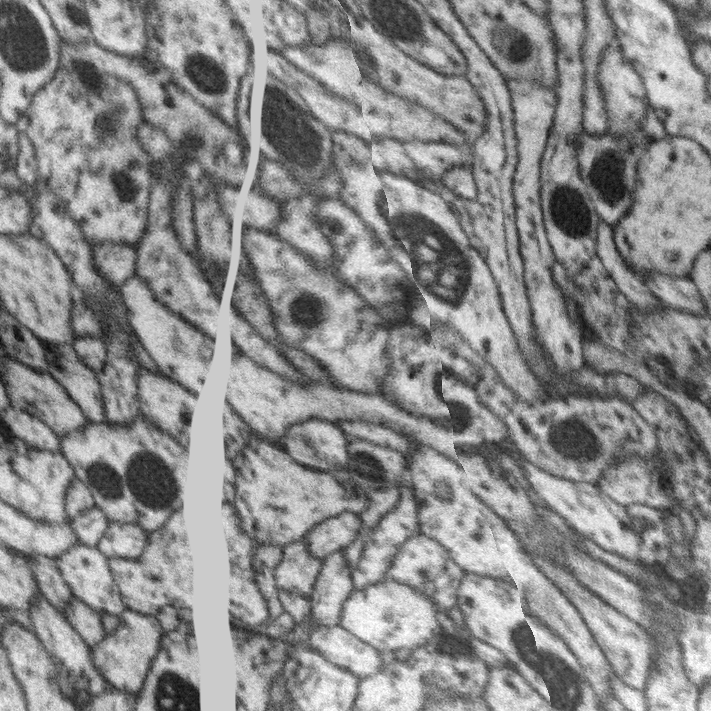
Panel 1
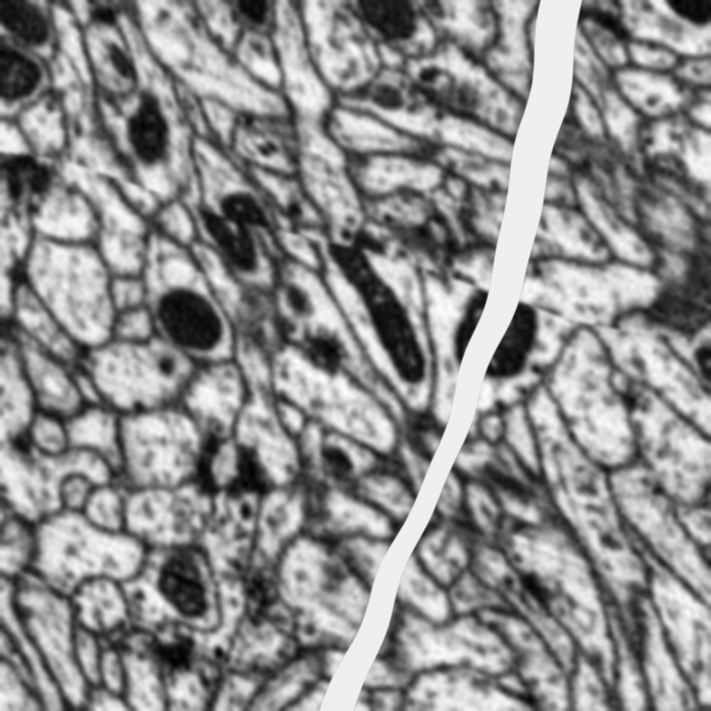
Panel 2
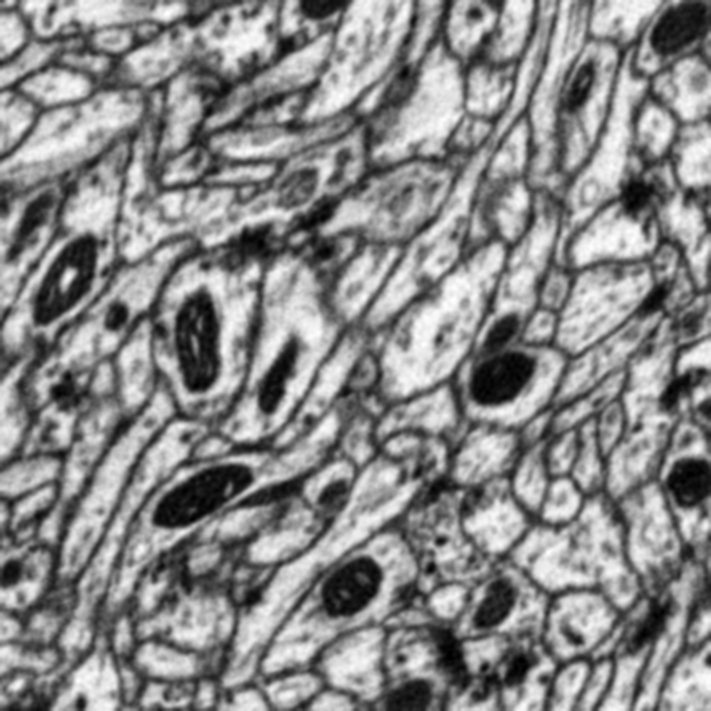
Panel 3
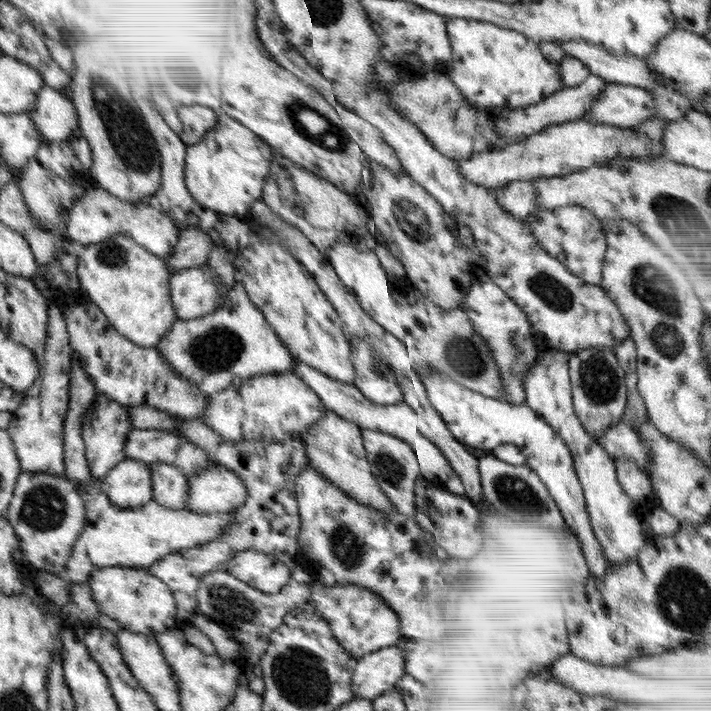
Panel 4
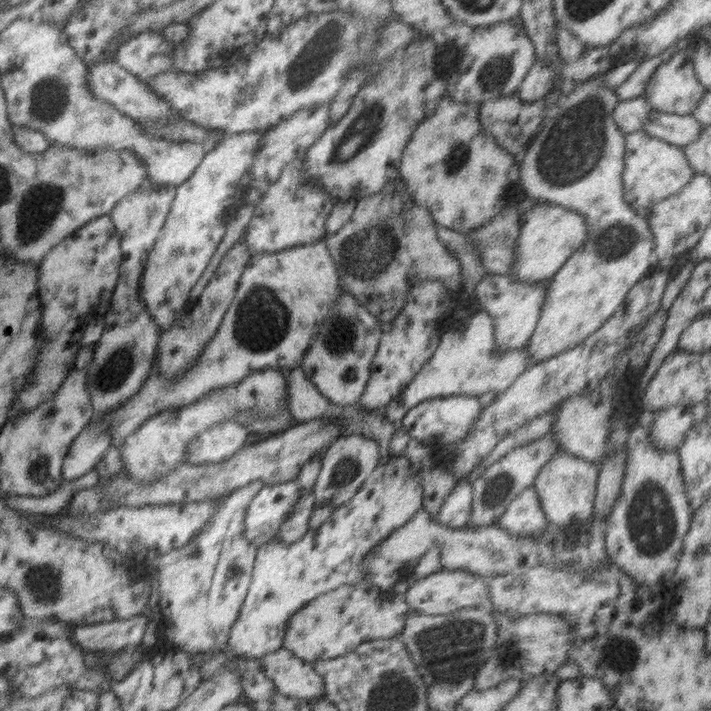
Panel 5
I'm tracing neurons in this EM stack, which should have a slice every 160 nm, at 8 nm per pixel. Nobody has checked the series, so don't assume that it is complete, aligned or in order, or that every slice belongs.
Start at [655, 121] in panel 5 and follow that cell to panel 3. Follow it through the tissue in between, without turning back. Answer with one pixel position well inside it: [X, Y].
[703, 158]

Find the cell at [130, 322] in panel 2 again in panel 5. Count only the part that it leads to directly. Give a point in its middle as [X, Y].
[517, 307]

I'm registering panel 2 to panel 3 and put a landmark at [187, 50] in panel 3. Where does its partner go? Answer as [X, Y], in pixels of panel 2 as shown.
[521, 57]

